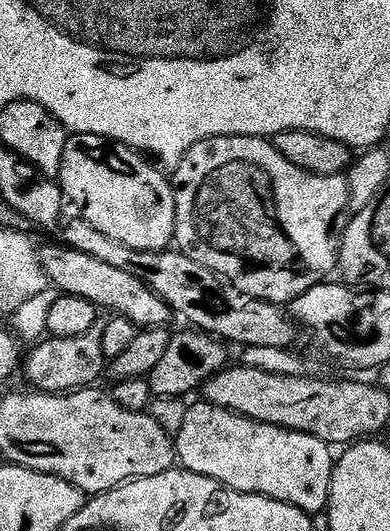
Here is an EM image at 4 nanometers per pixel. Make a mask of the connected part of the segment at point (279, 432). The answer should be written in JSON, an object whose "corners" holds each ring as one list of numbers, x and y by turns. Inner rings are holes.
{"corners":[[208,402,200,403,189,407,183,430,175,433,175,456,184,471,218,480,224,488,233,488,236,492,287,502,310,514,321,514,328,509,335,463,335,452,330,445,311,434,287,430,274,424,261,424,258,420,240,416,238,412,228,412]]}

